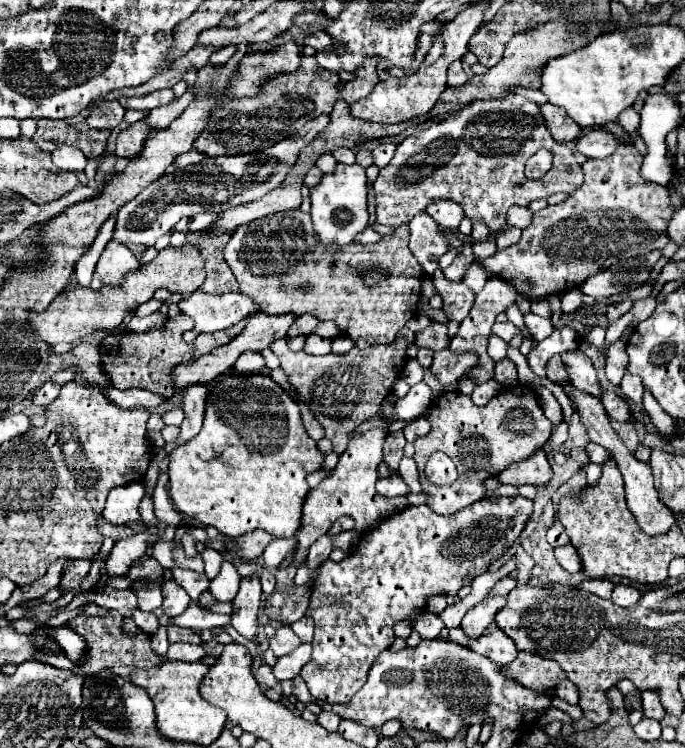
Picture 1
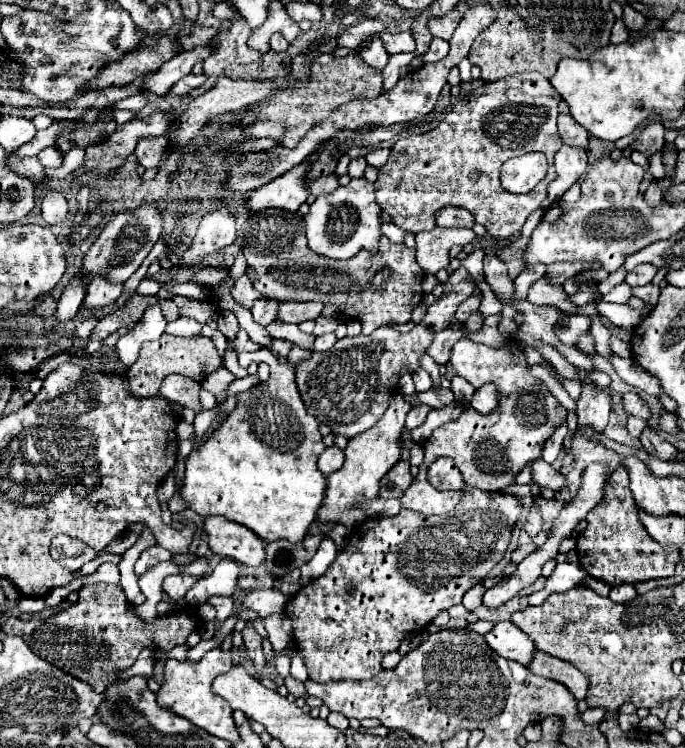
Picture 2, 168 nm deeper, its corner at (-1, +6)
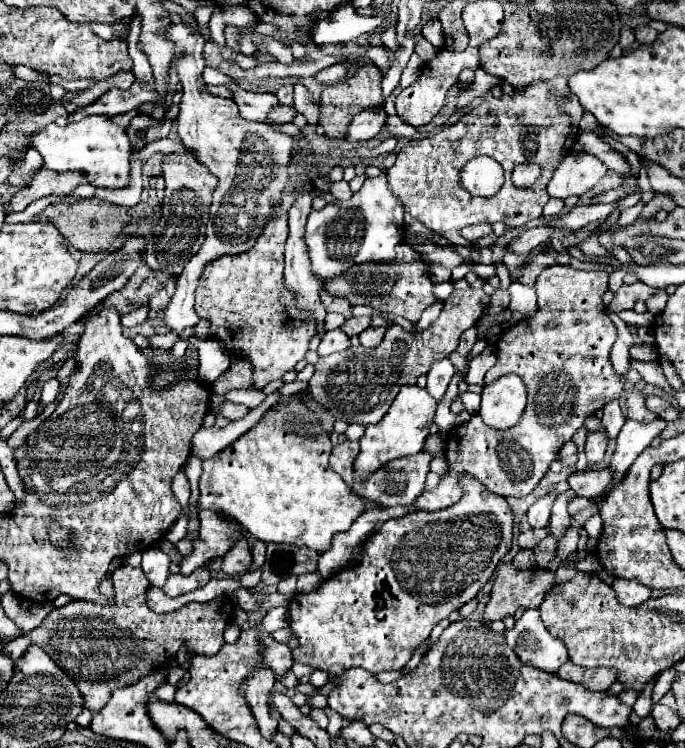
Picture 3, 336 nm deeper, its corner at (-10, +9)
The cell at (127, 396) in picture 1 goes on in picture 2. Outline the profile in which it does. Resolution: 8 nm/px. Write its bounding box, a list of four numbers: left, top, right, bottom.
[159,375,201,413]

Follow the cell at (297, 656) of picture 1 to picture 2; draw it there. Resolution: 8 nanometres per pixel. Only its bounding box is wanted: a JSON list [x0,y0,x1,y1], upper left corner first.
[291,649,309,683]

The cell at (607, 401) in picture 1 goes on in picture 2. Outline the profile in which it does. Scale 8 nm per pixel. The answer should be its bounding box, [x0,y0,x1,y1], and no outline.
[623,393,651,421]

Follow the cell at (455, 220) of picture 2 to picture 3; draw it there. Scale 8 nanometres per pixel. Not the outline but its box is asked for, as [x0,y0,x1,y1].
[460,224,492,240]

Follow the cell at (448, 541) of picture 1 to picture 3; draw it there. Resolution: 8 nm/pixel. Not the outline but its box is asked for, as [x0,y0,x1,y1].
[290,474,514,676]

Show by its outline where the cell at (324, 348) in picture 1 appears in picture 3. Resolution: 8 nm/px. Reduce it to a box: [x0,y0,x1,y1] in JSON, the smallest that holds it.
[318,330,350,356]

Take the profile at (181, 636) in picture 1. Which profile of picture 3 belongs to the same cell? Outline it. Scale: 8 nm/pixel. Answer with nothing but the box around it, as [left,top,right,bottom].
[3,566,234,714]

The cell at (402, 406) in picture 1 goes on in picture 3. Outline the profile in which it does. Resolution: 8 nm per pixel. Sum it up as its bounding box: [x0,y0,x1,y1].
[426,360,454,400]

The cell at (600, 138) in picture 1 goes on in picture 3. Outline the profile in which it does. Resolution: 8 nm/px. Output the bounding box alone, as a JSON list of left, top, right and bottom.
[548,152,606,200]

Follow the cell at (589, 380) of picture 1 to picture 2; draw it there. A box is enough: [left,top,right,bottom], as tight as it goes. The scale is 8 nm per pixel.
[577,385,611,433]

